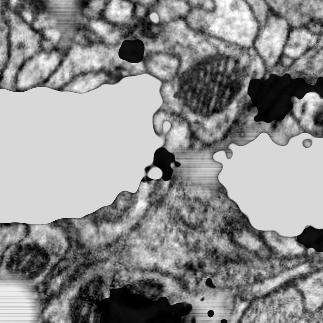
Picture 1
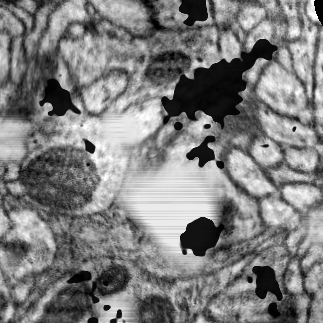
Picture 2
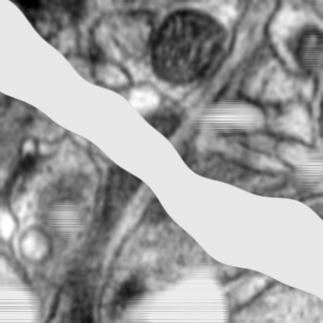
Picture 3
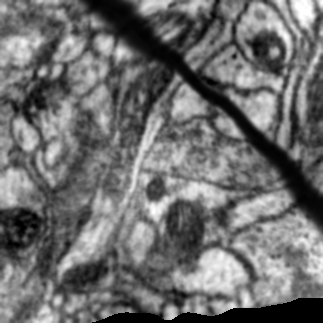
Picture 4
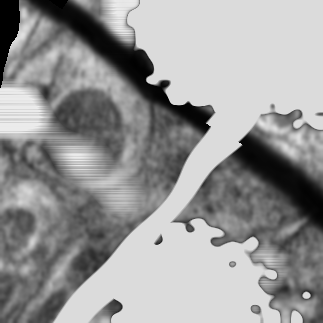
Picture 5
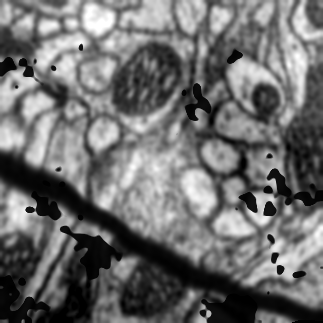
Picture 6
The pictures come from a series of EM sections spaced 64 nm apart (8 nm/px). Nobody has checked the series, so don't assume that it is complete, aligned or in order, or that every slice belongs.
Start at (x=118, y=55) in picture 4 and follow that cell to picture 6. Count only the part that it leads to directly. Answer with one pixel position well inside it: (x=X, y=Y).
(x=103, y=134)

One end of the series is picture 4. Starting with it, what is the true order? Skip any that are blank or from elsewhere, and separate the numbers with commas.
4, 3, 6, 1, 5, 2

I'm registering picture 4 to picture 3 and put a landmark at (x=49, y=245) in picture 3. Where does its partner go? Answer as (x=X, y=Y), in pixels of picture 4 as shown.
(x=75, y=158)

